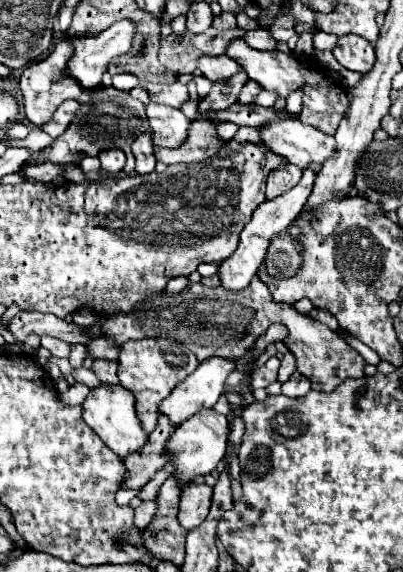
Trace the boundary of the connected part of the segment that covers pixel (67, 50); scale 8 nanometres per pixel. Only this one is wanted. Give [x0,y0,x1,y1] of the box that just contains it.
[21,38,83,126]

